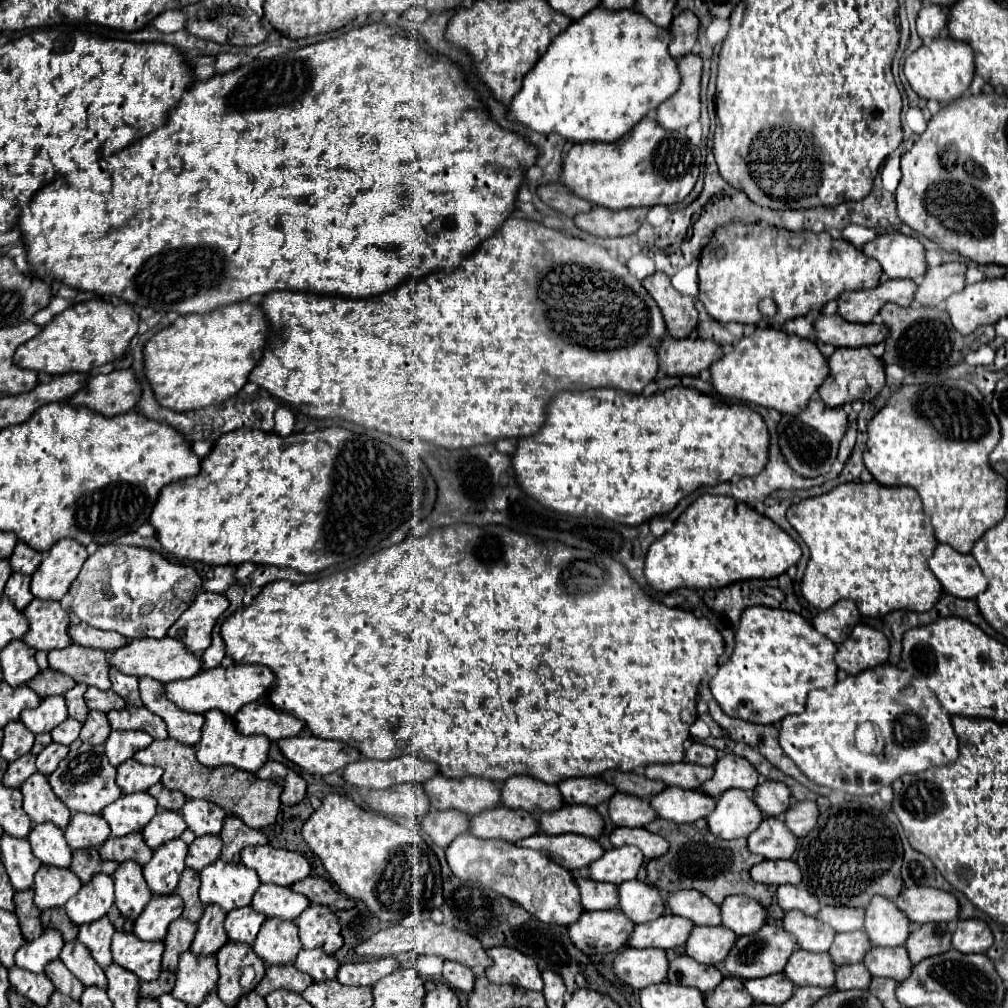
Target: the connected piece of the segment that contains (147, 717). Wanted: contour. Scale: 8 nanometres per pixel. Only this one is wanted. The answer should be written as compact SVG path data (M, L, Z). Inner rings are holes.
M128 705L120 711L110 711L108 721L116 723L116 725L112 725L112 729L146 731L154 739L168 739L168 731L166 731L164 721L158 715L154 715L152 711L148 711L146 707L130 707Z

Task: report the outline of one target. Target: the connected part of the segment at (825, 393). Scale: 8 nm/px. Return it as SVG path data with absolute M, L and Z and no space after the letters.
M868 347L836 349L828 359L828 367L830 373L818 389L820 399L828 407L842 407L844 403L852 401L848 393L848 383L854 377L864 377L868 381L870 397L880 393L880 389L884 387L884 365L868 351Z

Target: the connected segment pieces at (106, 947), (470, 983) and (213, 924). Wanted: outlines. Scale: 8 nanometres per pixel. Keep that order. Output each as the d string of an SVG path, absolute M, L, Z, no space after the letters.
M102 917L100 921L94 921L90 925L82 925L80 933L78 933L78 941L82 945L86 945L86 949L90 949L94 961L100 963L102 969L112 965L112 953L110 953L112 935L114 935L114 927L110 925L110 921L106 917Z
M446 961L444 963L444 969L442 969L442 977L444 977L444 983L448 987L452 987L454 991L462 991L462 993L472 993L472 987L474 987L474 973L460 965L460 963L454 963L454 961Z
M208 905L202 919L198 921L198 931L192 941L190 951L194 955L216 955L220 947L228 943L228 937L224 933L224 911L218 905Z

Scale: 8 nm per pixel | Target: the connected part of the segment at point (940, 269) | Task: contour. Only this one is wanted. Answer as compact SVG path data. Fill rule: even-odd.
M958 261L930 267L916 289L912 305L938 307L946 297L964 289L964 273L966 265Z

